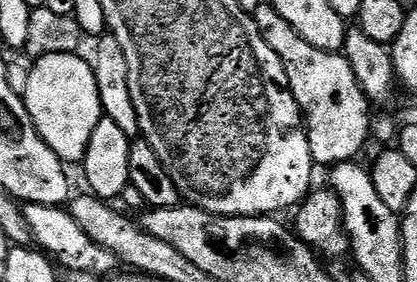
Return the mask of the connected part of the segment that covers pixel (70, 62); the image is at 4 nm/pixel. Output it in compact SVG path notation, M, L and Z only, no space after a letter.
M49 53L45 57L34 60L31 64L31 76L29 77L29 89L25 89L22 95L23 103L27 106L29 117L37 129L37 133L57 153L57 157L64 164L78 164L85 157L89 137L93 137L93 129L97 129L97 121L104 118L101 97L97 89L97 77L95 68L90 62L82 59L79 53Z

